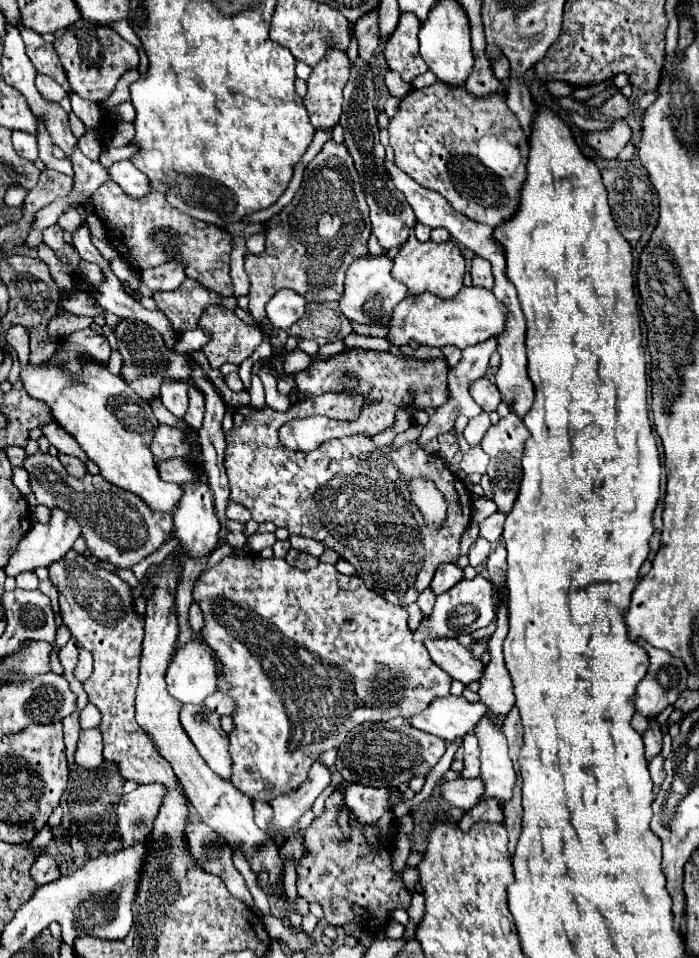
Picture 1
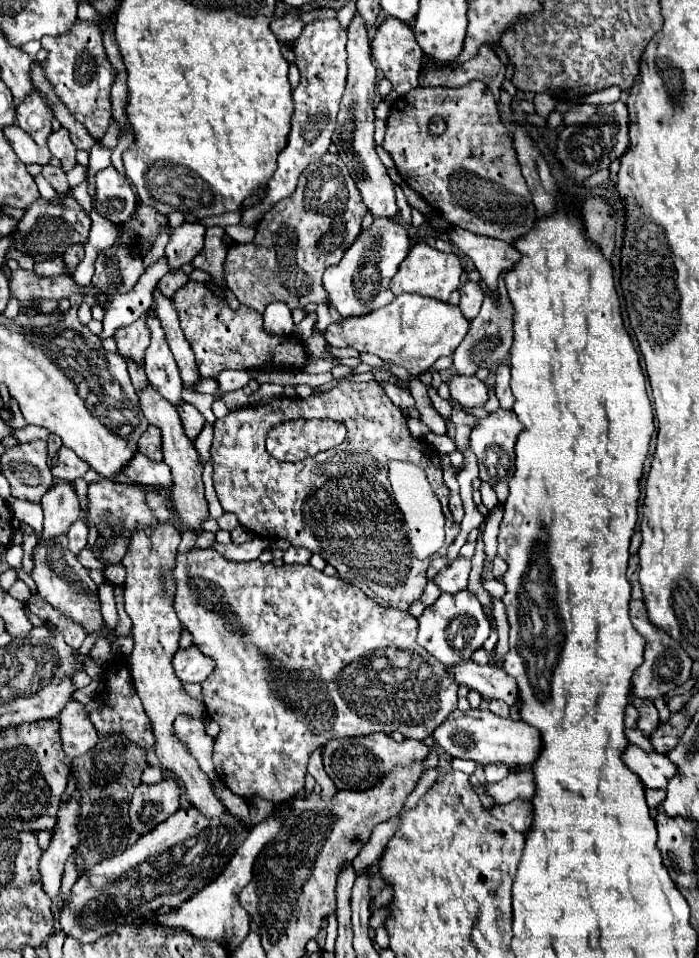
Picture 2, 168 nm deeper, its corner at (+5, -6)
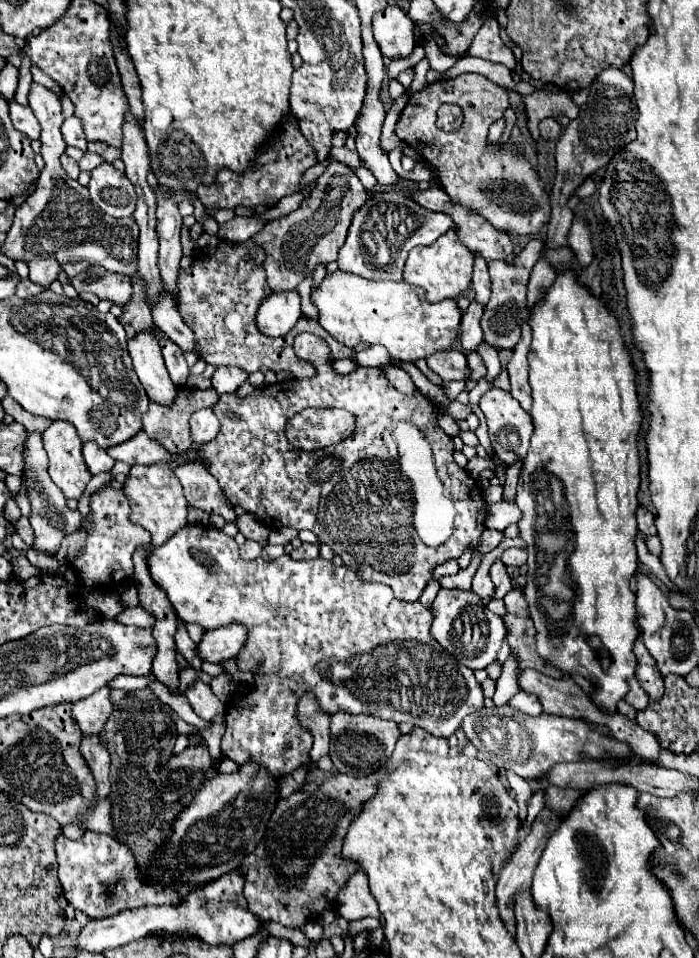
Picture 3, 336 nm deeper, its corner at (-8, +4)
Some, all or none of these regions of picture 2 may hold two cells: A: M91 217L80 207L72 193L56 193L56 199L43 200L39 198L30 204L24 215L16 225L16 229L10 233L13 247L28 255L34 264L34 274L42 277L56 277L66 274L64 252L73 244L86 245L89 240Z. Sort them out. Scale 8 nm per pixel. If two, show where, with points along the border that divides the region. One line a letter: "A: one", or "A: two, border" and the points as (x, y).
A: two, border (62, 256), (58, 255), (53, 258), (42, 259), (35, 263)

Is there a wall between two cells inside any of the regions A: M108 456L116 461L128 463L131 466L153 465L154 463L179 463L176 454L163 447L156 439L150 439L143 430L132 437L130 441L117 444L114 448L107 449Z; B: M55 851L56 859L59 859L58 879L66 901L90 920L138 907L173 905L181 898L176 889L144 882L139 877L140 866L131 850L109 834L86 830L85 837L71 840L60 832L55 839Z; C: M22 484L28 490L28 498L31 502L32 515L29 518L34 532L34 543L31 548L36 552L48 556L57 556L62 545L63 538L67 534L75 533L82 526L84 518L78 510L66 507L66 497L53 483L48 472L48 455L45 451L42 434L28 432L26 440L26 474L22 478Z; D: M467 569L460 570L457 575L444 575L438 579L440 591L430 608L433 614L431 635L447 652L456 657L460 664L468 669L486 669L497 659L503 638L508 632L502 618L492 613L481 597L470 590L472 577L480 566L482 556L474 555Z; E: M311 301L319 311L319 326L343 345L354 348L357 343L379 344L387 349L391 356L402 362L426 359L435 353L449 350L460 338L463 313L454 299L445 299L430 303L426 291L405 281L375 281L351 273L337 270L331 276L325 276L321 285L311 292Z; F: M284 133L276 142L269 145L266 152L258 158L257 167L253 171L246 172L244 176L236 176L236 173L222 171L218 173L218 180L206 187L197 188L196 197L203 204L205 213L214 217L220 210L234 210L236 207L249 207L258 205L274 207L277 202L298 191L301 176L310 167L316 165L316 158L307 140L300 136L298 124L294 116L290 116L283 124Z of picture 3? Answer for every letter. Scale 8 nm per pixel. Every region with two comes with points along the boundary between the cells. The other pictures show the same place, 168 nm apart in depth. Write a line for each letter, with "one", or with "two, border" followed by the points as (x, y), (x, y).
A: one
B: one
C: one
D: two, border (440, 588), (455, 587), (469, 590)
E: one
F: one

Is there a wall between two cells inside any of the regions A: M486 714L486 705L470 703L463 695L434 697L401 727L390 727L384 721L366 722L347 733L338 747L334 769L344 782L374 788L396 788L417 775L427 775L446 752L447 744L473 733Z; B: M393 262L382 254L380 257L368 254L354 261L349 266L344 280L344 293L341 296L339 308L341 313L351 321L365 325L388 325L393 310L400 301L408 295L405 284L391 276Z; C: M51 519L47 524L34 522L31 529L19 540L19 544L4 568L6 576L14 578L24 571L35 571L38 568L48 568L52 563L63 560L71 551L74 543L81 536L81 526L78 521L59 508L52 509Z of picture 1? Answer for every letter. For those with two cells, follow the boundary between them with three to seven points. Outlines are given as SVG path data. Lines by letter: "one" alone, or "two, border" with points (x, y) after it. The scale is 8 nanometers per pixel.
A: two, border (407, 723), (424, 732), (438, 736), (447, 743)
B: one
C: one

